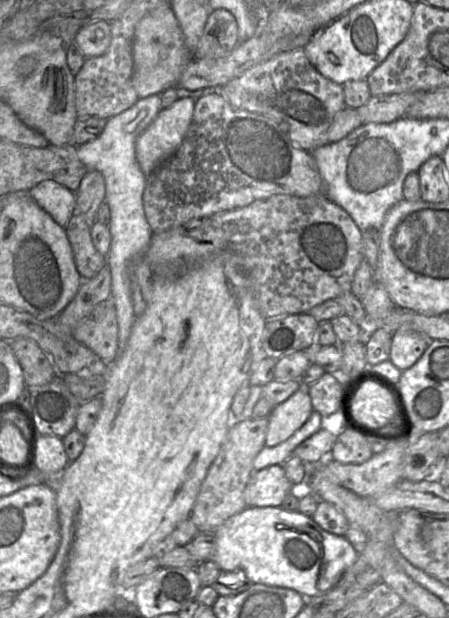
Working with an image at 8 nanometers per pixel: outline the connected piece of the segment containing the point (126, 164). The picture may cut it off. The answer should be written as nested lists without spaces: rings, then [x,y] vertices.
[[[157,94],[139,98],[127,110],[107,119],[106,126],[96,139],[76,148],[78,158],[87,169],[99,171],[105,180],[105,202],[111,213],[111,246],[107,255],[107,266],[111,273],[110,303],[116,310],[119,324],[118,354],[125,348],[136,318],[131,296],[129,265],[135,257],[145,256],[152,236],[143,208],[147,176],[137,163],[135,142],[161,110],[161,101]]]

